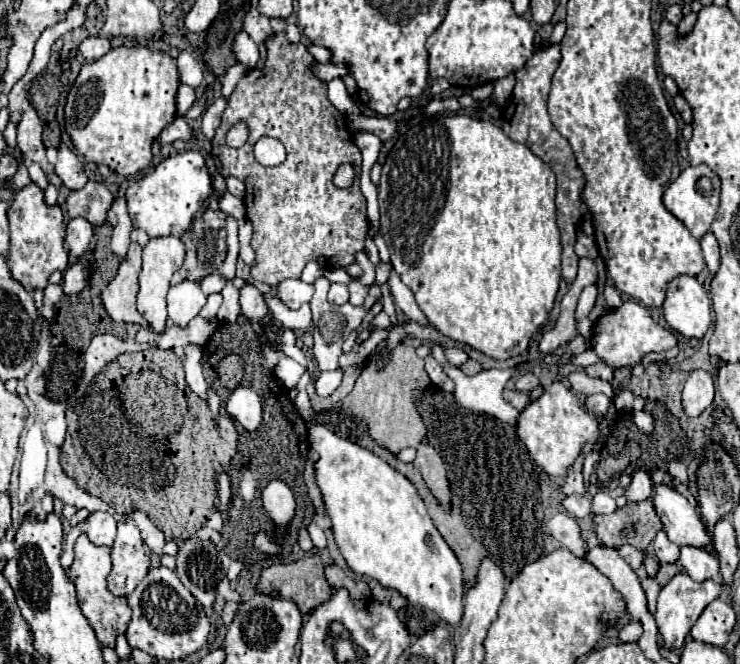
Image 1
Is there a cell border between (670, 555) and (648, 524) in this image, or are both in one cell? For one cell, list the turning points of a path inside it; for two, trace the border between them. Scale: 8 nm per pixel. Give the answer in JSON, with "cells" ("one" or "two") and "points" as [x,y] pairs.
{"cells":"two","points":[[650,548],[652,541],[655,539],[655,536],[657,535],[657,532],[660,532],[663,529]]}

